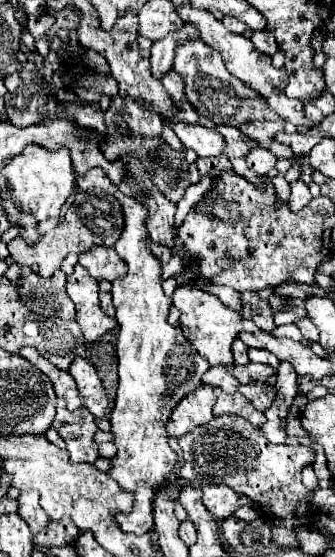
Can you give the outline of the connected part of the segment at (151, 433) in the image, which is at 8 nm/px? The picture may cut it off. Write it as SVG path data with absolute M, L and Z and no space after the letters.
M95 167L86 174L75 179L75 183L79 190L87 191L94 189L102 189L112 194L121 202L123 212L125 212L125 226L121 232L121 238L115 244L117 254L121 256L121 260L127 264L127 274L125 278L113 284L113 304L117 310L117 324L119 324L119 334L117 334L117 358L119 358L119 386L117 386L117 398L115 398L115 408L111 412L111 432L115 436L115 444L117 444L117 456L113 458L111 464L111 476L117 481L123 490L133 492L135 494L135 504L131 514L121 514L117 518L119 526L125 532L133 532L133 534L145 534L153 528L153 516L151 516L151 498L153 498L153 490L161 484L167 482L173 466L177 464L177 454L171 450L171 446L167 444L167 430L165 430L165 420L171 414L171 406L175 406L175 402L179 402L179 398L183 398L183 394L189 394L195 386L201 384L201 376L207 372L207 360L203 356L199 356L193 346L185 340L183 332L177 326L171 326L167 322L169 316L169 308L171 308L171 300L163 294L161 290L161 262L153 256L153 252L147 248L147 210L133 198L127 198L125 194L117 189L111 183L107 175L99 167Z

